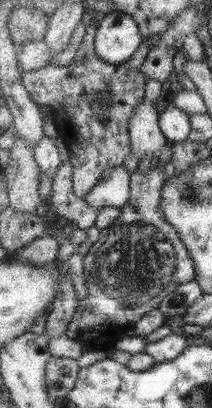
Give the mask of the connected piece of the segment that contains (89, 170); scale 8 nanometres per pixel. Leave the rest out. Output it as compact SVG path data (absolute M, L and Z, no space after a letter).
M94 18L73 60L66 66L46 65L42 69L23 72L23 87L37 104L49 107L58 136L70 151L73 188L78 197L86 196L100 183L107 169L120 167L133 153L130 125L136 107L142 103L147 78L141 69L124 64L110 65L96 51L99 19Z

